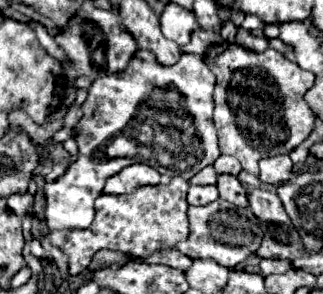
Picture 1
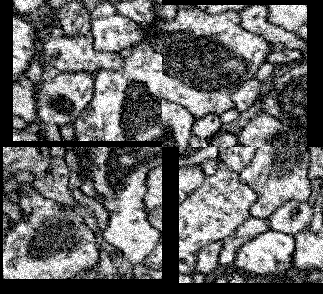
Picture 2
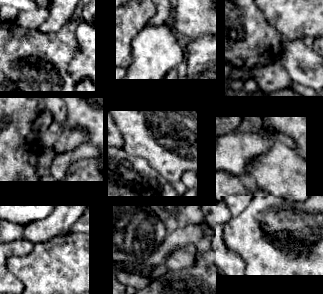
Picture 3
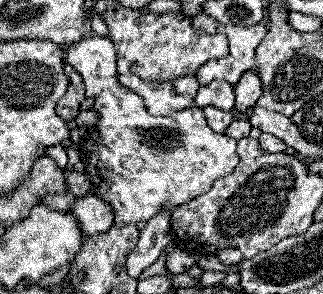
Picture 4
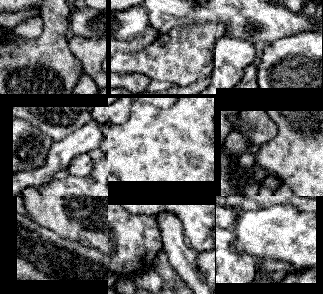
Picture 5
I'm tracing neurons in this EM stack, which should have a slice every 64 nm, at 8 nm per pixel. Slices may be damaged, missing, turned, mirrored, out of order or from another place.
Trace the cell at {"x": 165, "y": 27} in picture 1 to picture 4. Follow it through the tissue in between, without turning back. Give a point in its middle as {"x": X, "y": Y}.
{"x": 156, "y": 236}

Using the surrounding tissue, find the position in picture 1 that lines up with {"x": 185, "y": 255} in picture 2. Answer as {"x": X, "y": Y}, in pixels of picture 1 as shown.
{"x": 84, "y": 246}

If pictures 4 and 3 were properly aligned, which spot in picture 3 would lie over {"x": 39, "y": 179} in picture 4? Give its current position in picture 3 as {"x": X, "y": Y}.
{"x": 280, "y": 122}

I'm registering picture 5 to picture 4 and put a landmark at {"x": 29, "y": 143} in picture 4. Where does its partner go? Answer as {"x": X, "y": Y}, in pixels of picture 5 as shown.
{"x": 308, "y": 166}

